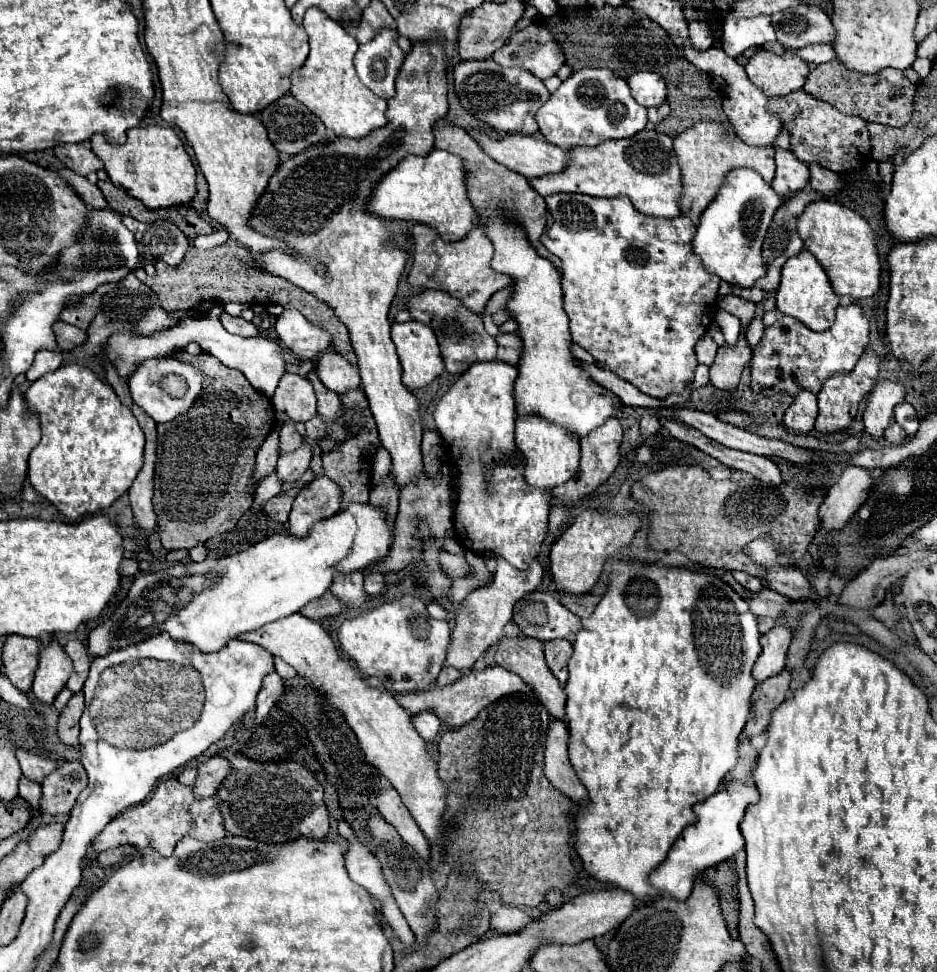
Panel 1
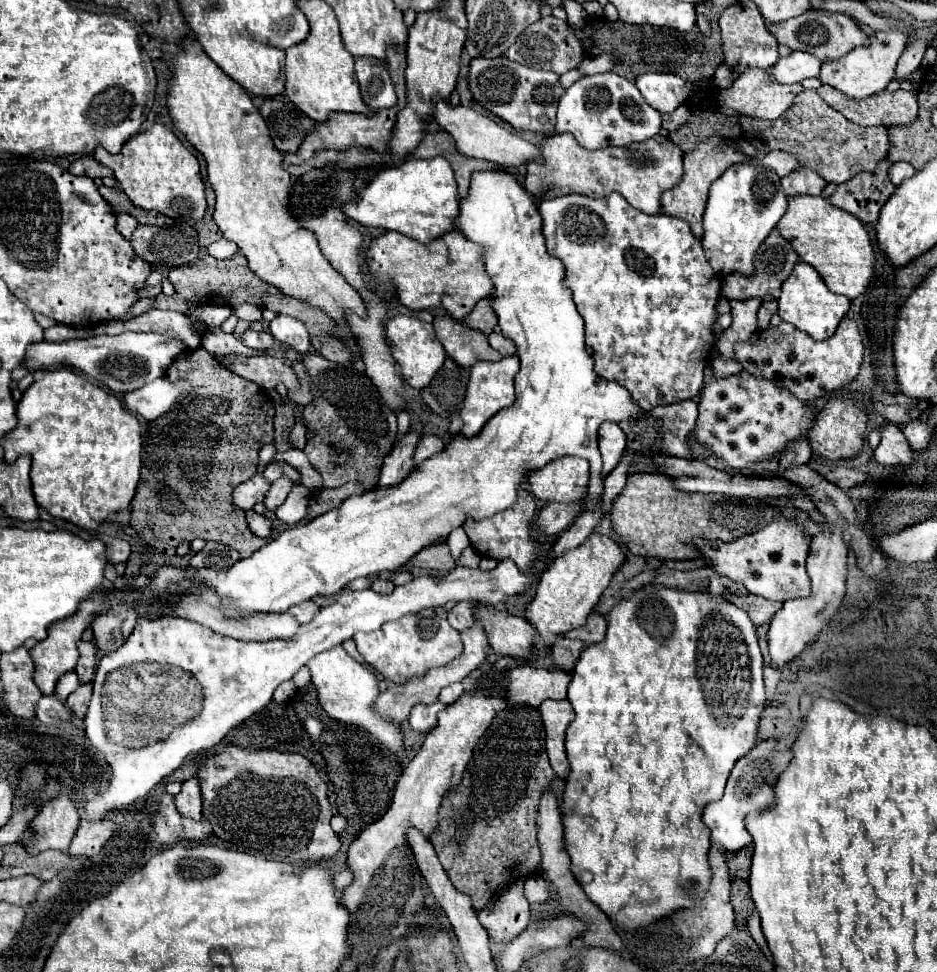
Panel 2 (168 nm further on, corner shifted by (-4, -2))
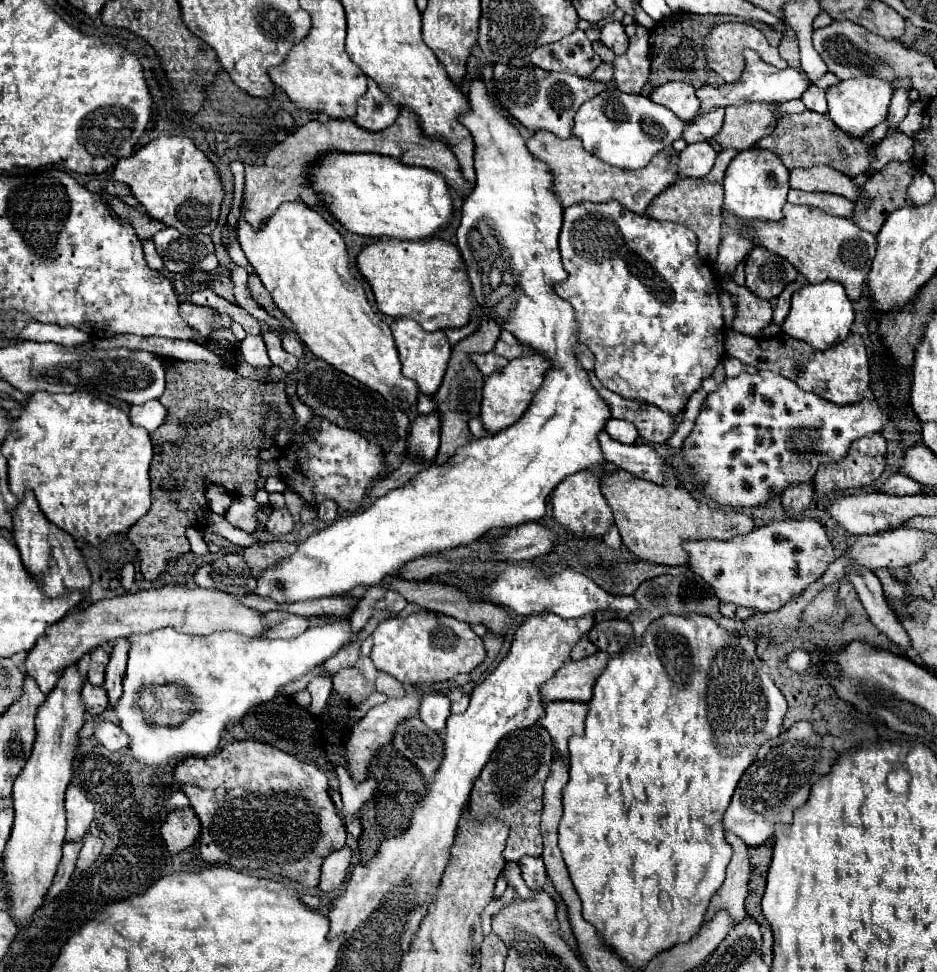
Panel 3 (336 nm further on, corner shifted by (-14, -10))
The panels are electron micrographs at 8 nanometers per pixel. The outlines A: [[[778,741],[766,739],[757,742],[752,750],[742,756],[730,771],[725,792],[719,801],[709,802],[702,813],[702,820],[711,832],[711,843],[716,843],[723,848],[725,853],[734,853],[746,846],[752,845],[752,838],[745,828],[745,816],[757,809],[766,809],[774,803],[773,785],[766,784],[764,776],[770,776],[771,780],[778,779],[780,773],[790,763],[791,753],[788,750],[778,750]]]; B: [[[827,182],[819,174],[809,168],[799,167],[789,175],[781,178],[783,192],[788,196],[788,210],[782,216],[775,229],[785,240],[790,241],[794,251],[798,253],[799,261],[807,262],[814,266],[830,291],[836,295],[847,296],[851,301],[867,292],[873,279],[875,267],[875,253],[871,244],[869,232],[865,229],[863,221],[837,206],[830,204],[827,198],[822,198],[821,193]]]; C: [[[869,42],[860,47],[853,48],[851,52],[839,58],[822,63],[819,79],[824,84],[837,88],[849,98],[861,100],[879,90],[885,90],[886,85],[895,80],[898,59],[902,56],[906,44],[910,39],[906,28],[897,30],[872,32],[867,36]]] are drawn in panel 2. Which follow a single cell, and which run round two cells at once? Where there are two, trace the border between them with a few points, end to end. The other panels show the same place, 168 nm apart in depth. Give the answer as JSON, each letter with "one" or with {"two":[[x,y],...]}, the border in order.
{"A":"one","B":{"two":[[820,196],[804,193],[788,197]]},"C":"one"}

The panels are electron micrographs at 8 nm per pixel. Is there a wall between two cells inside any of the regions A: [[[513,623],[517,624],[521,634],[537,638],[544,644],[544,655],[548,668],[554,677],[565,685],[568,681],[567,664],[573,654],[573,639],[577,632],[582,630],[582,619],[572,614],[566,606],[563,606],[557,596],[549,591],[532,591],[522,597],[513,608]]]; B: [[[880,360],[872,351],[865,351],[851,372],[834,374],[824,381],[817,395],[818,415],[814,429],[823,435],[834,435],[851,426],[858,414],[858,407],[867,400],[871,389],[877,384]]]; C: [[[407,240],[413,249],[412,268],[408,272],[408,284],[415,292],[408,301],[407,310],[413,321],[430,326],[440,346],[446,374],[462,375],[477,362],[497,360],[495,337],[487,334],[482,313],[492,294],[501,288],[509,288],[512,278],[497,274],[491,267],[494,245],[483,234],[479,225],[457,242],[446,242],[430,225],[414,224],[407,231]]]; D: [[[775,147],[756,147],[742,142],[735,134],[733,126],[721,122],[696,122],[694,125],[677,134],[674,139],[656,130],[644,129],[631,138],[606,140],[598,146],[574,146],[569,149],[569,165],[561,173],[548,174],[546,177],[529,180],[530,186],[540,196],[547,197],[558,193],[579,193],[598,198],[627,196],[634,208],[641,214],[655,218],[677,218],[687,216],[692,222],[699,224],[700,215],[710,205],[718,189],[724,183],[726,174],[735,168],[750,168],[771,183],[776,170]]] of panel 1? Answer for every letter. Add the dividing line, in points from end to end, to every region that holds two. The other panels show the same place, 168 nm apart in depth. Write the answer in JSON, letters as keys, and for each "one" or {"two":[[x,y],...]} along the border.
{"A":{"two":[[571,642],[564,638],[555,638],[548,639],[543,643]]},"B":"one","C":{"two":[[415,294],[430,288],[445,291],[456,297],[468,309],[480,315]]},"D":{"two":[[673,139],[672,146],[682,180],[681,190],[677,197],[677,204],[681,214]]}}

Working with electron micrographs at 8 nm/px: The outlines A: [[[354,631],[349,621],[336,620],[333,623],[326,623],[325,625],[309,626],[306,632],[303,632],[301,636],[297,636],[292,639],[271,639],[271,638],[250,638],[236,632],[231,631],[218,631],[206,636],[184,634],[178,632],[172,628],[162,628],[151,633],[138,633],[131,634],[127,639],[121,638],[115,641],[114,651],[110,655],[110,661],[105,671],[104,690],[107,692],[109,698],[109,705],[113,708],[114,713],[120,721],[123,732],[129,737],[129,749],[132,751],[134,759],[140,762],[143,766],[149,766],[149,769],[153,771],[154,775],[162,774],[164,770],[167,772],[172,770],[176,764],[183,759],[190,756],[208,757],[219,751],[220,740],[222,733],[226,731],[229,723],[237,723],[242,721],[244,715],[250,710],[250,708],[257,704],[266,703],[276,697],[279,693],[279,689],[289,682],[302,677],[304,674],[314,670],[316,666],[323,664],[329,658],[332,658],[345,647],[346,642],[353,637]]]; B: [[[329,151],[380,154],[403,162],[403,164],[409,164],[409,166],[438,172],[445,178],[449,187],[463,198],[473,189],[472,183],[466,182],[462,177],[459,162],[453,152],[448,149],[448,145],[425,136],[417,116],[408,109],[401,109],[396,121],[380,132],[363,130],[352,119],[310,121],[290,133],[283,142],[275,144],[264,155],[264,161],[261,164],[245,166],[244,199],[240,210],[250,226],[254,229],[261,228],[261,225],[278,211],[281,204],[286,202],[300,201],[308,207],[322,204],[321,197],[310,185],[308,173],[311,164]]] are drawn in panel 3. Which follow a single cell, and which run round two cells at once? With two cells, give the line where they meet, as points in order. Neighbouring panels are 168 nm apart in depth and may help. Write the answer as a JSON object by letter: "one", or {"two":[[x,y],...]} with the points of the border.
{"A":{"two":[[127,639],[128,648],[122,679],[122,693],[111,706]]},"B":"one"}

